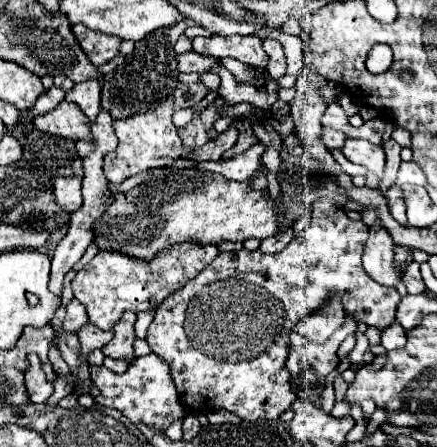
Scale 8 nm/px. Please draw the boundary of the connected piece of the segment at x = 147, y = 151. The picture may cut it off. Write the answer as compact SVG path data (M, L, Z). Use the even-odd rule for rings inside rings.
M180 83L168 101L164 101L156 109L148 111L146 115L134 115L130 119L114 121L112 127L118 137L118 147L110 155L106 155L106 161L104 161L106 179L110 183L122 183L128 177L134 177L138 173L146 173L150 169L170 167L176 159L192 159L192 161L218 161L218 159L222 159L224 151L228 151L238 141L240 131L234 125L232 125L232 129L220 133L216 139L208 141L204 147L188 149L182 145L182 139L178 137L178 129L172 123L172 113L176 109L188 109L188 107L196 105L198 101L202 101L208 93L210 93L210 89L202 83L194 83L194 85Z

